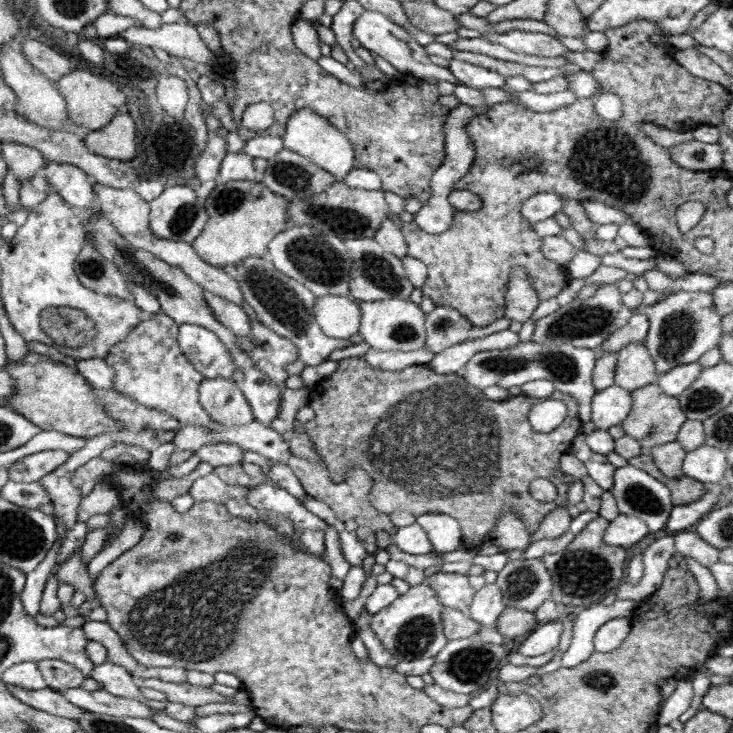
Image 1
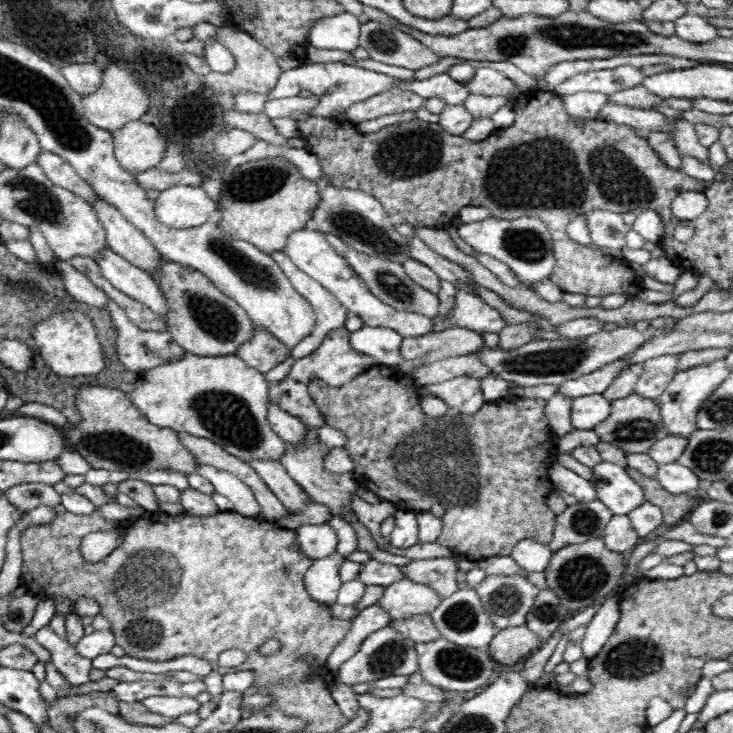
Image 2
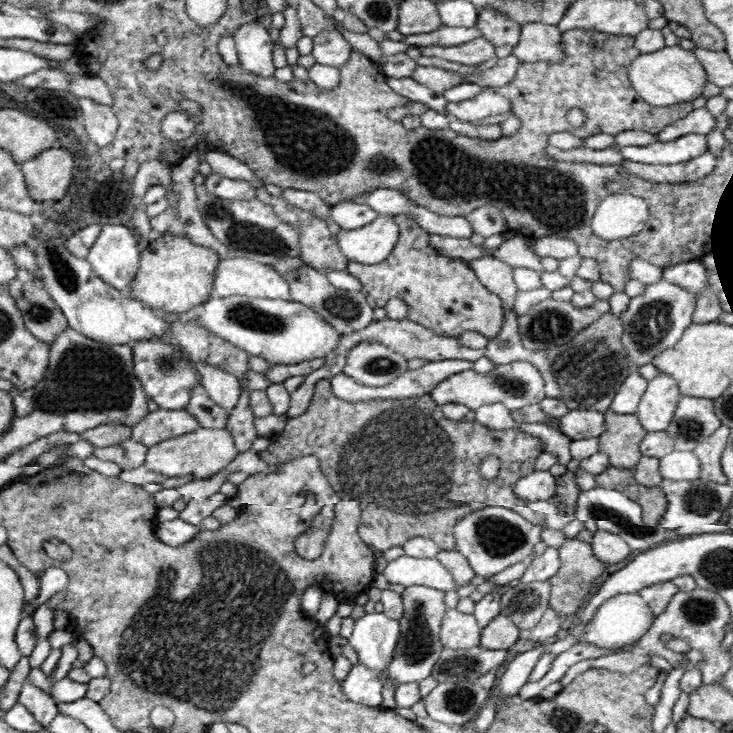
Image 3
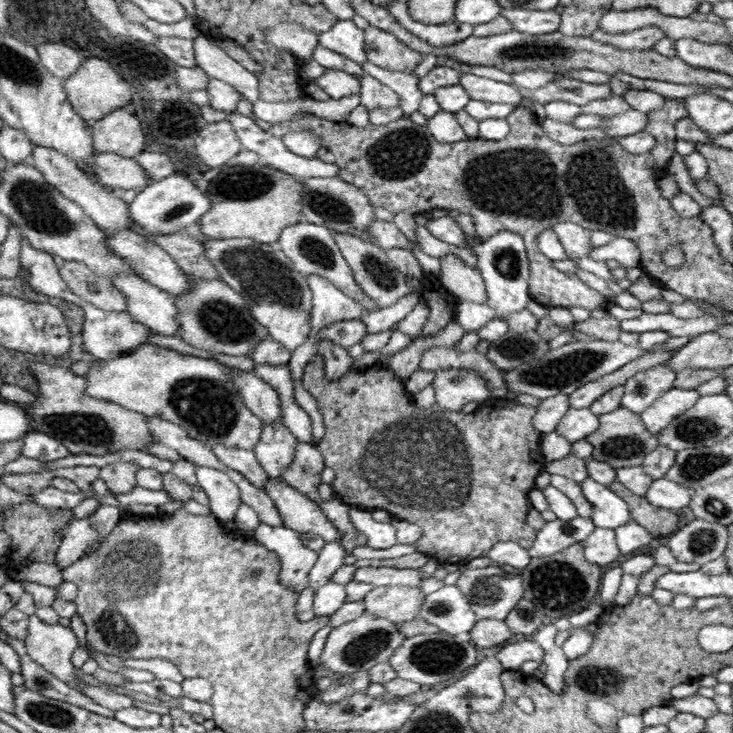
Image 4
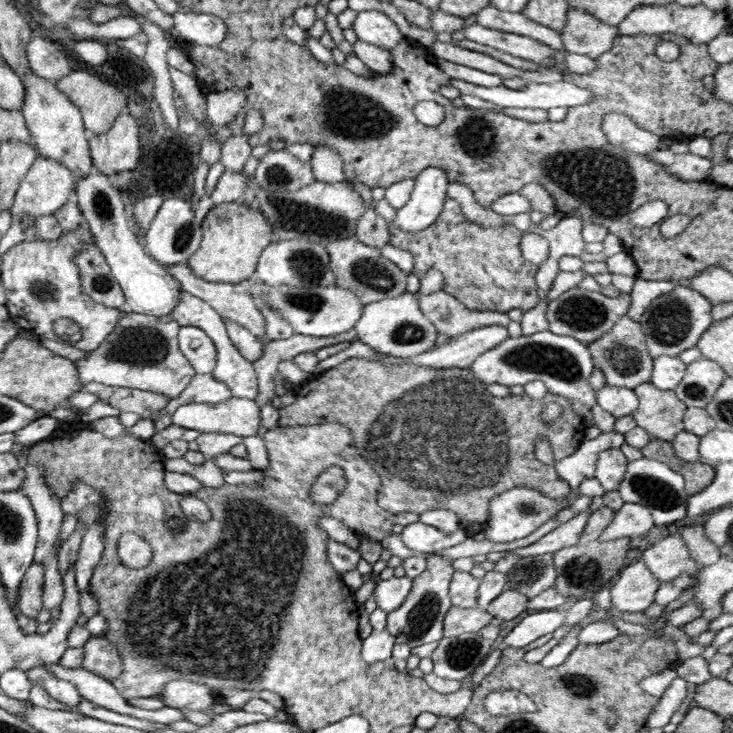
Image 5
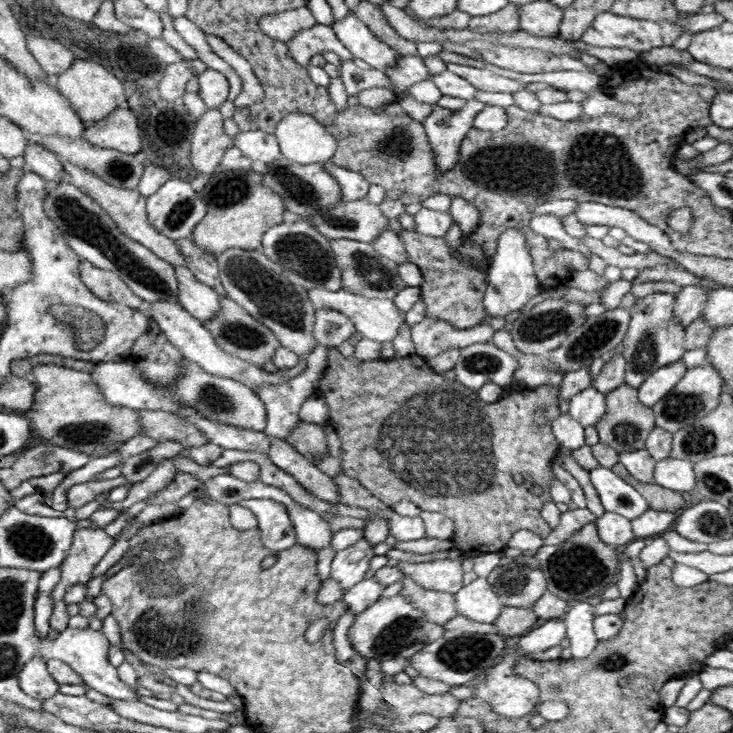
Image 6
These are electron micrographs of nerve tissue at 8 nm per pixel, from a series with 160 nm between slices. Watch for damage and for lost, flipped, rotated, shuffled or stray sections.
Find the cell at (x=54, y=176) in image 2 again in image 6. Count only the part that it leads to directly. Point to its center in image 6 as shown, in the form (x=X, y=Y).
(x=127, y=209)

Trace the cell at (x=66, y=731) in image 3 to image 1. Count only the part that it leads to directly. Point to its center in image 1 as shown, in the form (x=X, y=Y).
(x=58, y=675)

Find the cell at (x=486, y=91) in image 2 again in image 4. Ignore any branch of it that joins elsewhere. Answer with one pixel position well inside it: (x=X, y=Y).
(x=488, y=91)

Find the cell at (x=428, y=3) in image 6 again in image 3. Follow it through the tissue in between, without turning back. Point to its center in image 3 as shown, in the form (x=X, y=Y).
(x=418, y=16)

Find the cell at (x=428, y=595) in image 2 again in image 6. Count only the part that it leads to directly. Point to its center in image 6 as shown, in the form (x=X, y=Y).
(x=440, y=607)

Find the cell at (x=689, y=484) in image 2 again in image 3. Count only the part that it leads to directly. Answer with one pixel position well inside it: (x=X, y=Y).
(x=677, y=465)

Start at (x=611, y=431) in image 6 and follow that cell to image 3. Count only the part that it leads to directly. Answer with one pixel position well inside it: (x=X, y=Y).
(x=621, y=442)

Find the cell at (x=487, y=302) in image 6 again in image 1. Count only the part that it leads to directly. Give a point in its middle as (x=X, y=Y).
(x=521, y=301)

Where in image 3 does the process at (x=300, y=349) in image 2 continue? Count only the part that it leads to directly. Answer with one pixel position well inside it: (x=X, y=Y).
(x=370, y=364)

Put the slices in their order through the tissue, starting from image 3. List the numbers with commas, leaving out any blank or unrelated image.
3, 5, 1, 6, 4, 2

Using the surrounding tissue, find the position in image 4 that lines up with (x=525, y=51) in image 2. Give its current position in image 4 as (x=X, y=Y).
(x=516, y=64)

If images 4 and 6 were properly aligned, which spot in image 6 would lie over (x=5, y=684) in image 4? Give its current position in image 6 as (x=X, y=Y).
(x=48, y=690)

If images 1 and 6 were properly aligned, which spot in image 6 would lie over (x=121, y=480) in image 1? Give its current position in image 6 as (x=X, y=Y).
(x=118, y=478)

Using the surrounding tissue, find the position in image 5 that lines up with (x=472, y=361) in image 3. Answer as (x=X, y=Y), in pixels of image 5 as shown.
(x=512, y=332)

